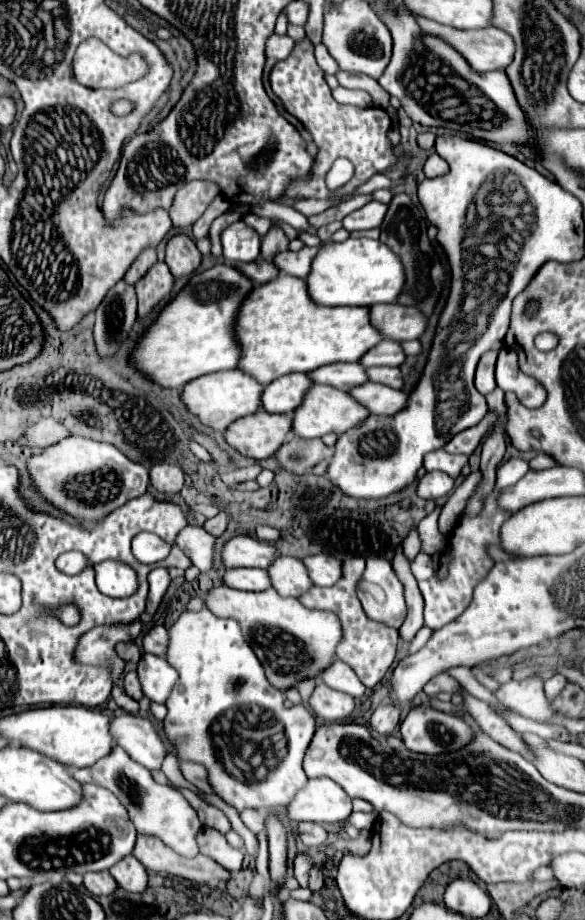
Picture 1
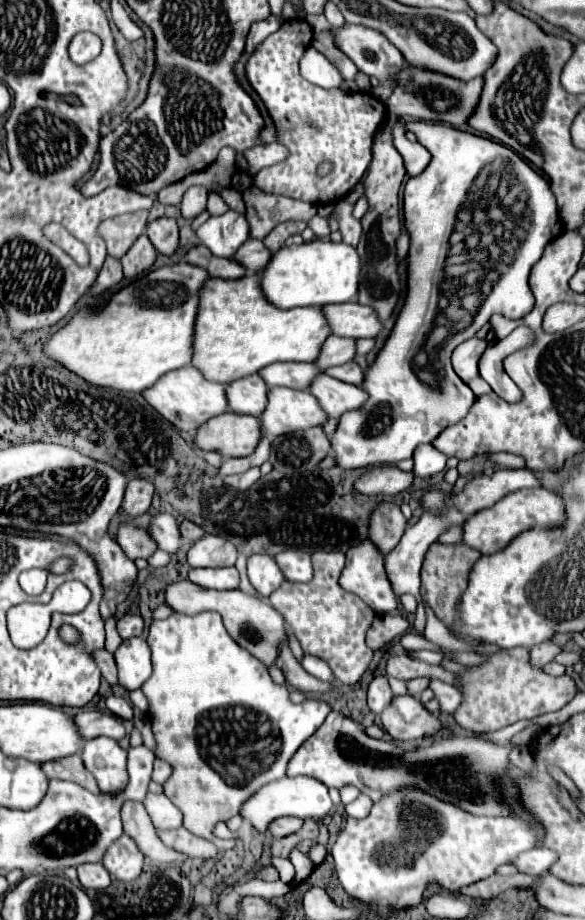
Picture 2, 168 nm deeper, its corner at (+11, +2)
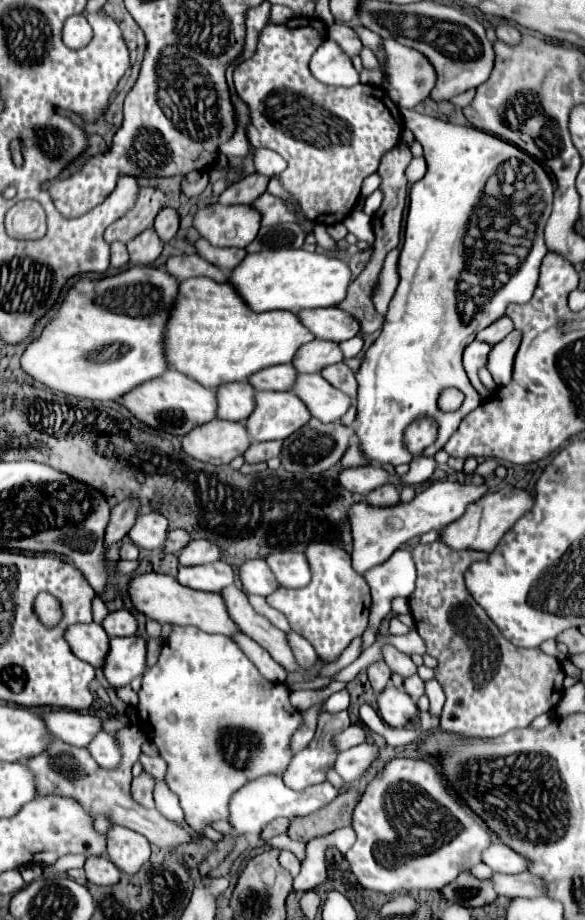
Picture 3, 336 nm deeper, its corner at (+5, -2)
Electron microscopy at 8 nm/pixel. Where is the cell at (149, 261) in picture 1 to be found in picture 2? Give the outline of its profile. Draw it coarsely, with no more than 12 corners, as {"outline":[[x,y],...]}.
{"outline":[[147,210],[105,220],[97,232],[121,258],[147,226]]}

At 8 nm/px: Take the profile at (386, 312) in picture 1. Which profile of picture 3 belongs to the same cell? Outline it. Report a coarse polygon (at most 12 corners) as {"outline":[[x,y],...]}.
{"outline":[[341,308],[301,310],[299,318],[321,340],[359,334],[359,320]]}

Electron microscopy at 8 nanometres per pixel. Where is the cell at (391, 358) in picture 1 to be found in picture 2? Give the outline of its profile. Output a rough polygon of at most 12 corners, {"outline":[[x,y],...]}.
{"outline":[[329,336],[313,364],[319,370],[355,356],[355,340]]}

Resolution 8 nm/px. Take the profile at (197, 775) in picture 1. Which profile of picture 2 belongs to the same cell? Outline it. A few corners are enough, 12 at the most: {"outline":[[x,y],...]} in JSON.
{"outline":[[155,760],[155,768],[151,774],[153,782],[163,784],[171,766],[163,760]]}

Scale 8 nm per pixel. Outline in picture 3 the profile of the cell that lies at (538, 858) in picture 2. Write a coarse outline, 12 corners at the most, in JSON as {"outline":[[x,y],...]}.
{"outline":[[493,844],[483,860],[495,872],[529,872],[529,860],[507,844]]}

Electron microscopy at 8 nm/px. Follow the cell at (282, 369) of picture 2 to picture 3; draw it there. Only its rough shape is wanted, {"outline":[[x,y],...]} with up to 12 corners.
{"outline":[[291,364],[271,366],[249,378],[255,390],[291,390]]}

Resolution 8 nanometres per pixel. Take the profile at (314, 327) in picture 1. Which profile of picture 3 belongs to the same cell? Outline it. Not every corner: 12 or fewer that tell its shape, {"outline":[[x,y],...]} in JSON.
{"outline":[[231,284],[179,286],[171,368],[207,388],[289,364],[315,336]]}

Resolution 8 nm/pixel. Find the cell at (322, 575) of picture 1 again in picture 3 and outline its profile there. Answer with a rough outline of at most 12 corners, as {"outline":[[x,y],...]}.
{"outline":[[279,550],[267,564],[285,588],[303,588],[311,570],[303,552]]}

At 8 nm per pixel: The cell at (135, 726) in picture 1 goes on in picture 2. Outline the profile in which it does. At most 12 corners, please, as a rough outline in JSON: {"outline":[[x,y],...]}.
{"outline":[[81,710],[73,724],[83,740],[109,736],[121,740],[125,728],[117,716]]}

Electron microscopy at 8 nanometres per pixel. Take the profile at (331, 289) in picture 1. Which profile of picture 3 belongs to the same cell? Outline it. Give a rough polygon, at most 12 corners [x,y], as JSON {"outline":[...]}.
{"outline":[[295,248],[249,254],[231,284],[255,312],[339,306],[349,264]]}

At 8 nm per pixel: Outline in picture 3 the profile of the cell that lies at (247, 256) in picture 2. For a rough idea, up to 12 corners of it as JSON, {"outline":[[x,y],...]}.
{"outline":[[197,242],[197,254],[217,268],[233,270],[247,256],[241,248]]}

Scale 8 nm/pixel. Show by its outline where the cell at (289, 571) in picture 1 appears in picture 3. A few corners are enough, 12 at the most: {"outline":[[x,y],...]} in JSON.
{"outline":[[247,560],[239,578],[247,594],[269,596],[279,588],[265,560]]}

